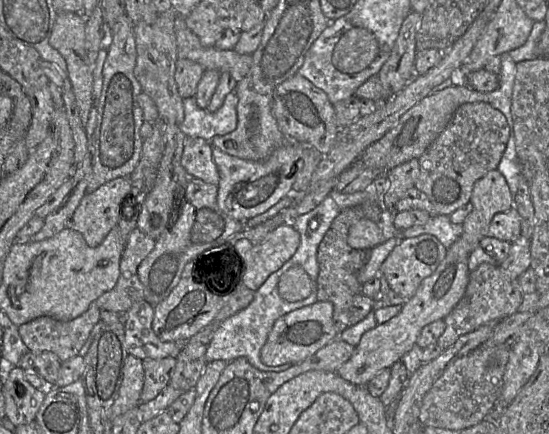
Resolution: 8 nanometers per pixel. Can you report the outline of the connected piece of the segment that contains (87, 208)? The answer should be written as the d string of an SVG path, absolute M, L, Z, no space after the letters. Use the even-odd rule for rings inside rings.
M115 178L91 193L86 193L73 215L66 222L66 227L82 234L88 246L94 248L100 245L113 227L118 225L124 200L132 191L130 178Z

